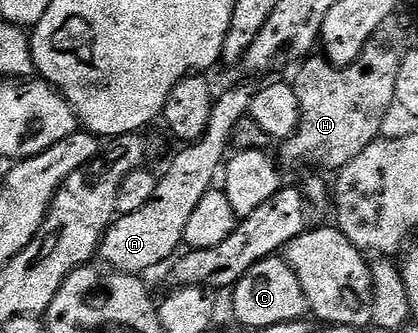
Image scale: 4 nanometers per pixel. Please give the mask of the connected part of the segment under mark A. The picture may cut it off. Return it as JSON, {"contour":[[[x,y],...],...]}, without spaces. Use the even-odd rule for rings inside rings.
{"contour":[[[236,86],[213,101],[206,132],[198,141],[187,143],[180,148],[184,150],[173,156],[168,171],[159,175],[156,197],[150,200],[150,204],[146,204],[146,208],[138,208],[138,212],[119,215],[104,233],[98,254],[107,265],[140,276],[145,273],[143,270],[152,270],[162,265],[176,249],[184,246],[186,223],[190,221],[194,208],[198,208],[202,196],[206,196],[206,192],[217,185],[222,167],[230,154],[228,145],[232,142],[232,133],[240,121],[248,118],[252,95],[251,89]]]}

